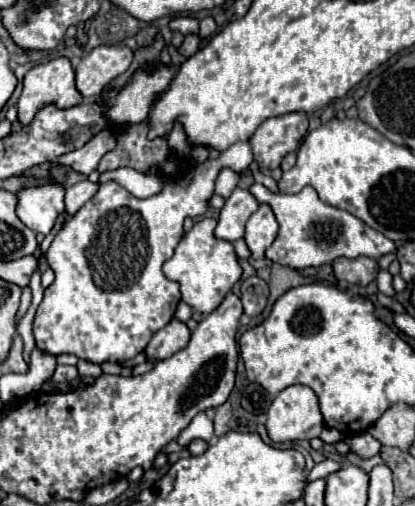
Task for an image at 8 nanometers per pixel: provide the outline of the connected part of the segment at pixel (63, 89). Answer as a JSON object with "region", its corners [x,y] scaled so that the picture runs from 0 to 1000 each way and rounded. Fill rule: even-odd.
{"region":[[[135,115],[135,119],[120,119],[111,126],[96,126],[77,138],[63,142],[58,150],[58,174],[53,174],[53,186],[48,186],[48,198],[39,206],[43,213],[43,241],[53,249],[72,245],[72,237],[82,237],[87,221],[96,213],[106,213],[111,206],[130,206],[135,213],[173,213],[173,209],[188,209],[198,202],[198,190],[193,182],[183,178],[183,162],[178,162],[178,138],[169,130],[169,119],[164,115]]]}

